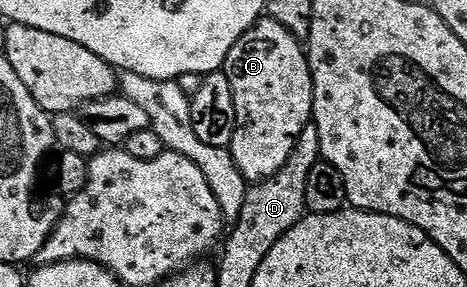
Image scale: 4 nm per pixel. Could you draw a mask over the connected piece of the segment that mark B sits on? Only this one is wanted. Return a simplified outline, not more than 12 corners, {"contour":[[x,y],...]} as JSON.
{"contour":[[262,19],[225,68],[233,161],[277,175],[313,118],[306,49]]}

